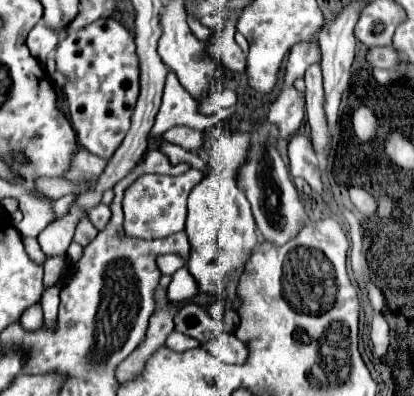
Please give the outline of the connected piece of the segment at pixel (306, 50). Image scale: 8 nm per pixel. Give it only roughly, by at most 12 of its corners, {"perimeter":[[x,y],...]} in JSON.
{"perimeter":[[299,42],[287,58],[283,88],[321,62],[317,42]]}

